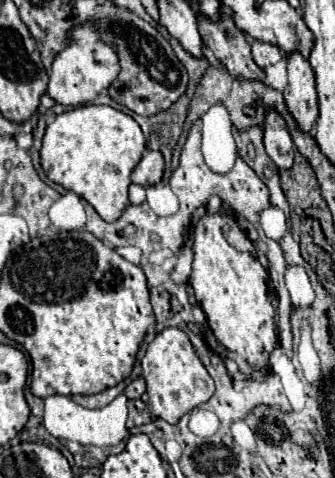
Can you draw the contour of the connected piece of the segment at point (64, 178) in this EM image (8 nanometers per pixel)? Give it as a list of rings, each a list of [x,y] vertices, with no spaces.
[[[80,106],[68,110],[48,124],[40,164],[46,176],[84,198],[106,222],[122,216],[130,204],[130,174],[146,150],[146,138],[132,116],[110,106]]]

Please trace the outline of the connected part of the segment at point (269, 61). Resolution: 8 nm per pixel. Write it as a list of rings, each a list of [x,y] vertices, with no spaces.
[[[252,42],[252,56],[254,56],[254,62],[264,70],[280,60],[280,50],[276,50],[276,46],[268,46],[264,42]]]

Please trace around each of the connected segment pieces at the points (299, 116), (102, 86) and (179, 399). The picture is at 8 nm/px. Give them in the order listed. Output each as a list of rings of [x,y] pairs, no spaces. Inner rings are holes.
[[[298,52],[288,56],[288,86],[284,88],[284,100],[298,130],[310,134],[318,122],[318,98],[312,68]]]
[[[92,24],[78,26],[70,30],[70,46],[62,50],[50,70],[50,82],[48,82],[48,96],[64,106],[80,106],[92,102],[102,90],[106,90],[112,80],[116,78],[120,70],[116,54],[96,38],[96,32],[92,30]]]
[[[164,328],[148,344],[142,358],[142,376],[146,380],[146,406],[168,424],[176,424],[192,408],[208,402],[214,394],[214,382],[202,362],[198,360],[188,336],[180,328]]]

